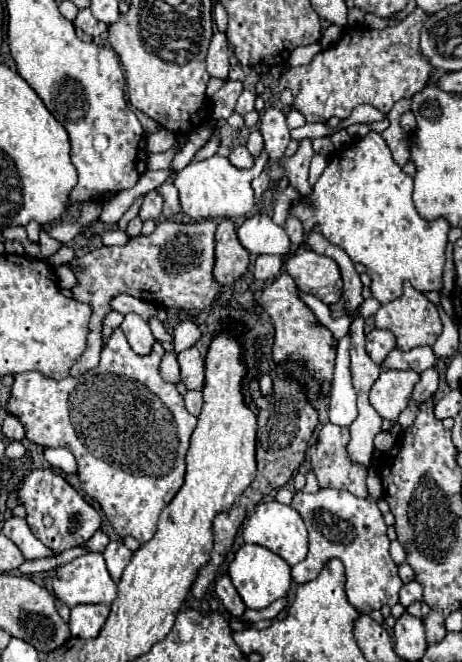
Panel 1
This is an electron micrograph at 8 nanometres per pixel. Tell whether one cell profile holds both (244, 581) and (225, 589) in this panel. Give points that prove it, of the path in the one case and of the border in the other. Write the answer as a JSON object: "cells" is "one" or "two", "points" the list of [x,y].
{"cells":"two","points":[[227,573],[247,609]]}

